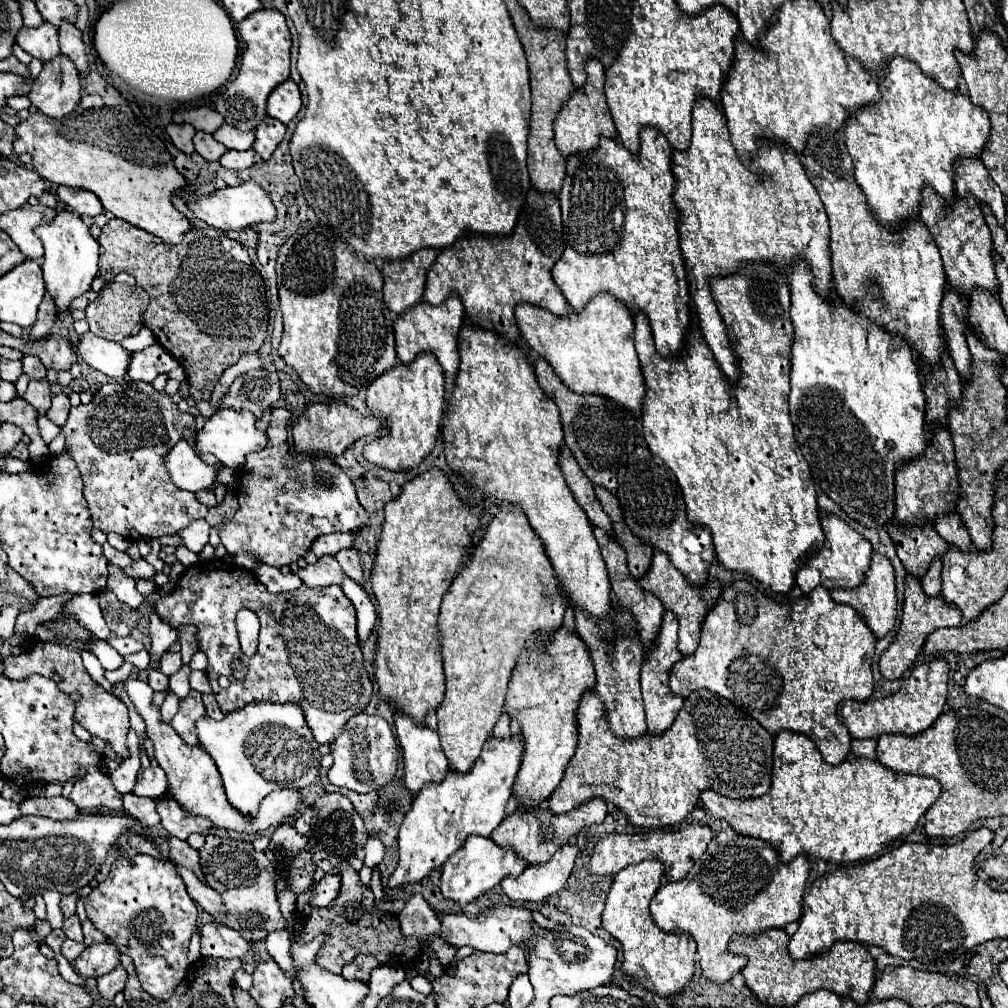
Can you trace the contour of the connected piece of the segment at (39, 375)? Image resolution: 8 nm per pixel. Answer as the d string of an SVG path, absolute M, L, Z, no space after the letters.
M35 355L23 357L23 373L27 373L31 379L43 379L45 377L45 365Z

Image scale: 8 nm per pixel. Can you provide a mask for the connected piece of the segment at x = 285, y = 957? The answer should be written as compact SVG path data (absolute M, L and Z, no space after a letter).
M281 929L281 931L273 931L267 939L265 939L265 945L267 945L267 951L269 955L275 959L275 963L279 963L281 971L293 981L295 989L301 991L301 983L297 981L297 971L293 967L293 957L289 953L289 931L287 929Z

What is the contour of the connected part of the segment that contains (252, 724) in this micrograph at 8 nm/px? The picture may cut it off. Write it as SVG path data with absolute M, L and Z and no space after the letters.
M253 701L239 711L227 713L221 721L201 717L195 727L197 727L197 737L199 737L201 749L205 749L213 757L213 761L223 777L229 803L233 803L233 807L243 815L249 815L249 817L255 815L261 799L265 795L269 795L271 791L303 789L303 787L309 787L319 775L319 761L321 761L319 745L313 739L311 731L307 729L307 723L303 723L301 707L297 707L293 703L285 703L285 705L277 703L275 705L269 701Z

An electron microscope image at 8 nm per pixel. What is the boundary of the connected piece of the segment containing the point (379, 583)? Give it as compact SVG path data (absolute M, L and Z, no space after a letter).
M435 467L407 481L401 487L401 495L385 505L383 533L377 543L377 553L369 579L379 611L377 649L373 659L375 681L379 685L383 701L391 703L395 711L409 715L409 719L413 719L413 723L417 725L425 723L427 713L437 709L443 701L445 675L443 675L443 661L439 653L439 633L437 633L439 605L451 581L455 579L465 547L473 545L473 535L481 529L481 513L483 511L469 509L465 503L461 503L447 475Z

